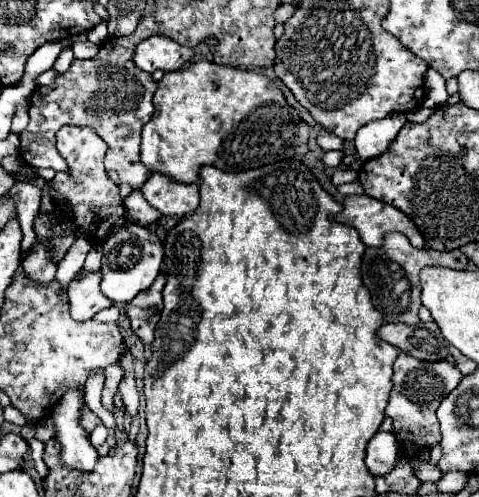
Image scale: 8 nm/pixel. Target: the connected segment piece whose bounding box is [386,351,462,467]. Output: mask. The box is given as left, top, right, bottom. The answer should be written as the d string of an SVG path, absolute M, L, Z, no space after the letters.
M402 351L398 353L392 377L394 389L390 393L386 415L392 417L394 433L398 441L404 443L404 457L412 463L412 467L416 465L416 459L422 455L422 451L428 451L434 443L440 441L436 409L442 403L442 399L460 383L460 379L462 379L460 369L452 367L448 361L424 363L408 357Z

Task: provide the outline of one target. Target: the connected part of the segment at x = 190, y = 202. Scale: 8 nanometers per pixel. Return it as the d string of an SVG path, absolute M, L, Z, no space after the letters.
M152 173L148 181L142 185L144 199L158 209L164 217L184 217L190 215L198 207L198 185L196 183L172 183L172 179L164 179L164 175Z

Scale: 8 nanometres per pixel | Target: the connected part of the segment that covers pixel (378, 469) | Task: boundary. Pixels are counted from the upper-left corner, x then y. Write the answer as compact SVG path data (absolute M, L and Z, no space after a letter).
M378 431L366 447L366 467L372 475L386 475L398 459L394 433Z

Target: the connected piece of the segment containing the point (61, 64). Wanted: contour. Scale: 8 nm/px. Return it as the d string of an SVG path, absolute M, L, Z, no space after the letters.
M66 47L66 49L62 49L62 53L58 55L58 59L56 59L54 67L56 67L60 73L66 73L66 71L68 71L68 67L70 67L70 63L72 63L72 59L74 59L72 49L70 49L70 47Z

